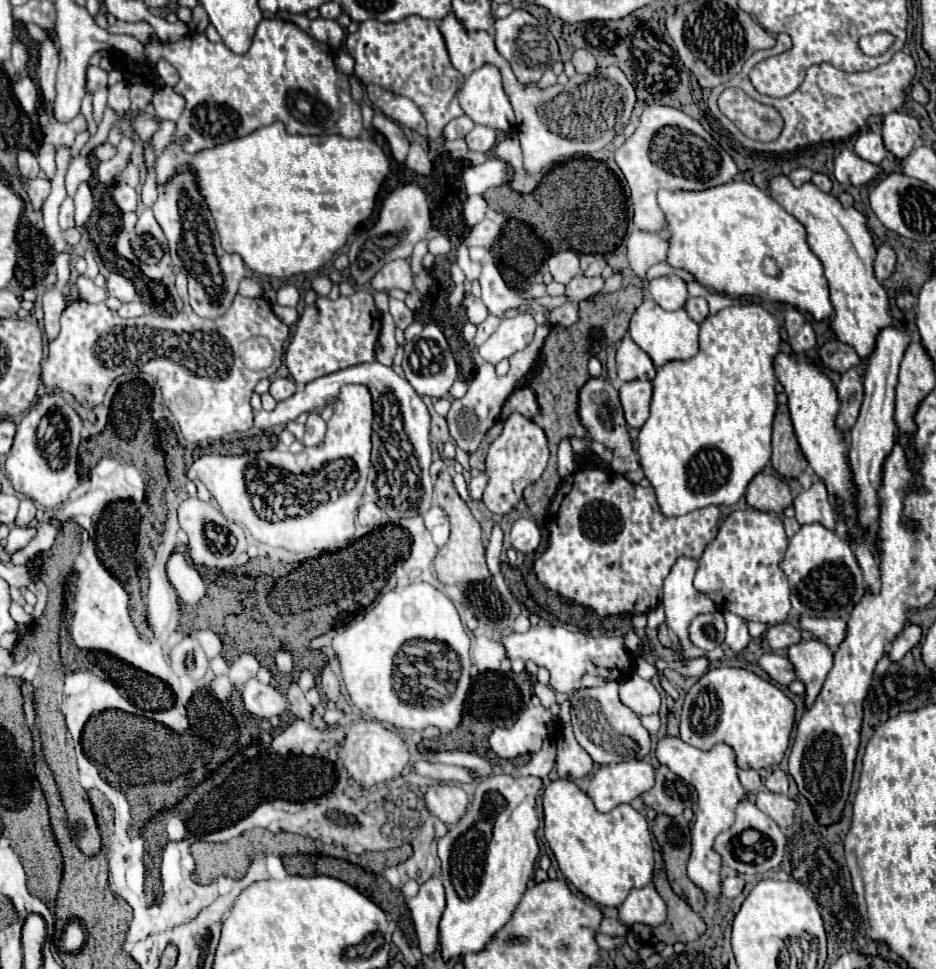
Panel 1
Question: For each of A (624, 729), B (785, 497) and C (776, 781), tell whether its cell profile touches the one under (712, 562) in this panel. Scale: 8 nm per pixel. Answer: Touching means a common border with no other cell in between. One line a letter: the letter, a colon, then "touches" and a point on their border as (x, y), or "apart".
A: apart
B: touches (764, 511)
C: apart

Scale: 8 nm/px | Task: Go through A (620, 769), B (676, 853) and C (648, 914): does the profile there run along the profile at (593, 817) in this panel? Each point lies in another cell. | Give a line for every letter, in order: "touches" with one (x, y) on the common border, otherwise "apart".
A: touches (597, 809)
B: touches (650, 830)
C: touches (630, 890)

